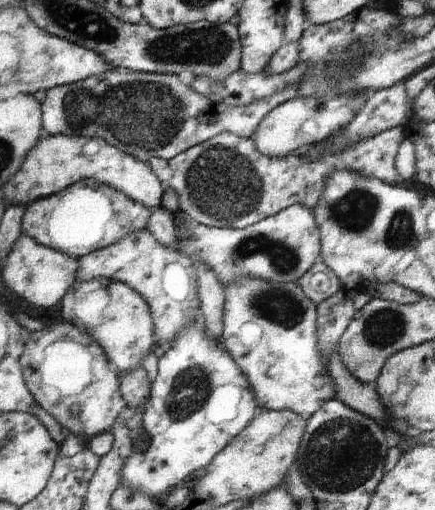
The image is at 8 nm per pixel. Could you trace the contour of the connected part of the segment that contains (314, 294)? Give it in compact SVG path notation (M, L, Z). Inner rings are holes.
M321 261L316 262L308 272L305 272L297 283L305 295L315 302L329 299L338 289L343 288L336 273Z

